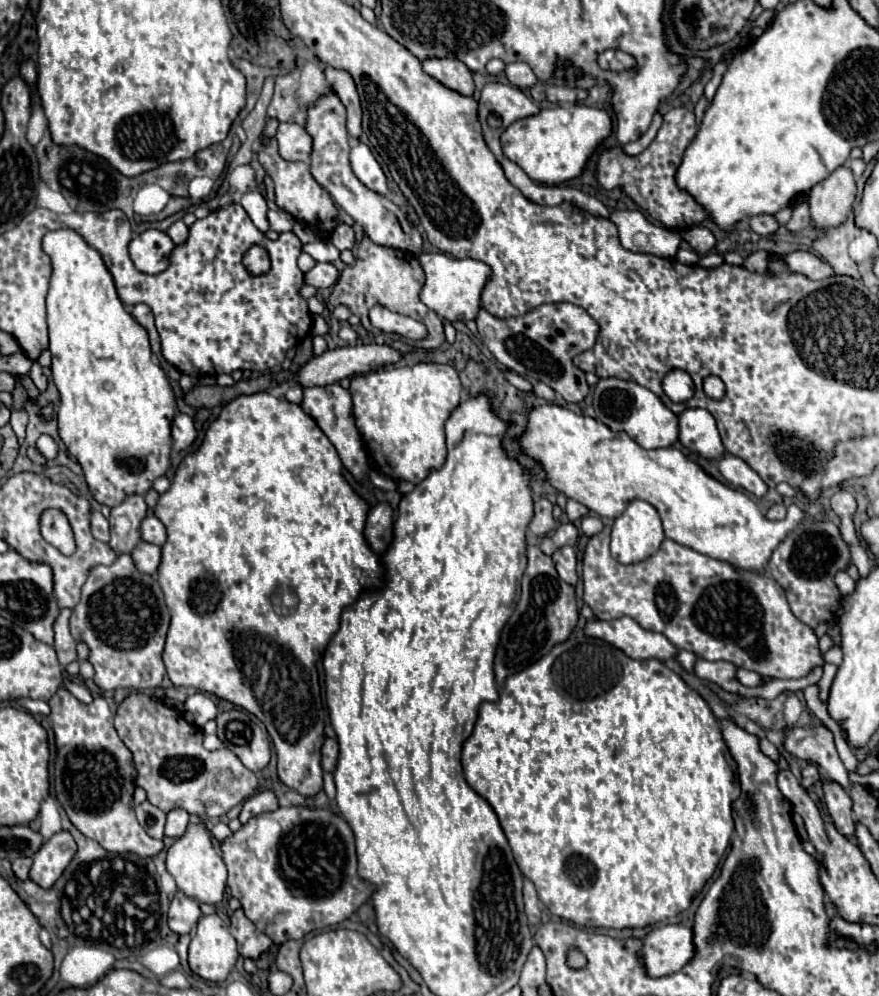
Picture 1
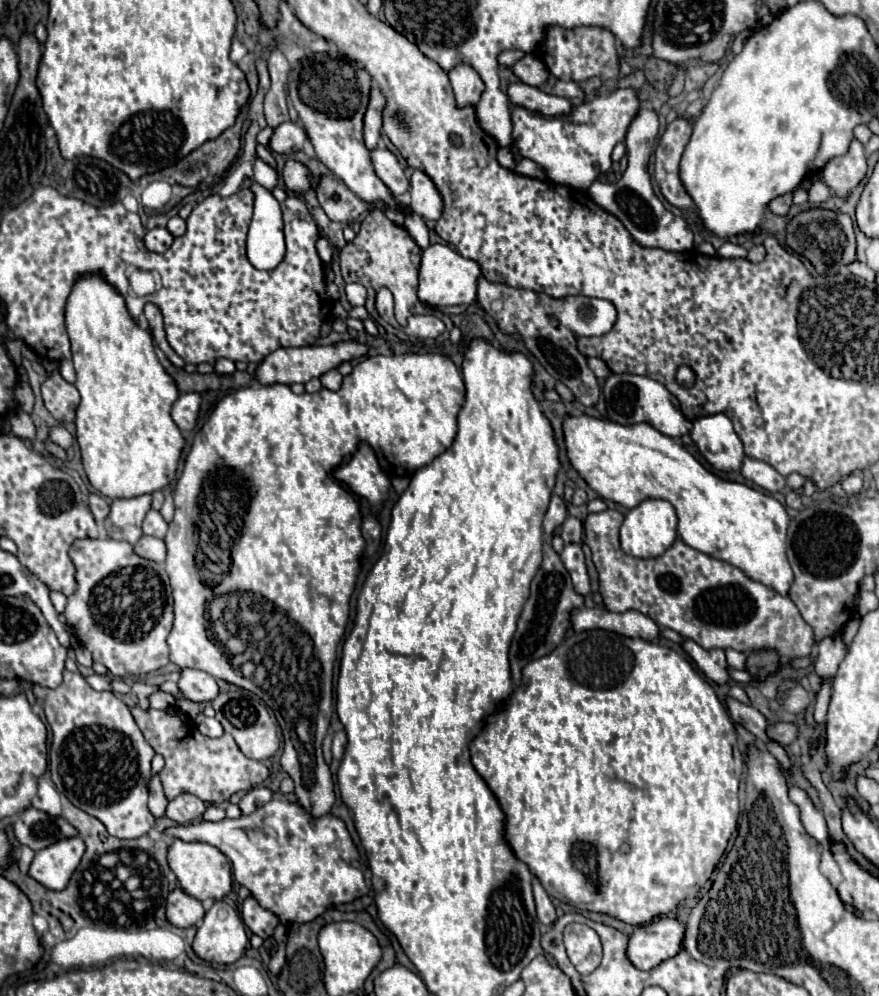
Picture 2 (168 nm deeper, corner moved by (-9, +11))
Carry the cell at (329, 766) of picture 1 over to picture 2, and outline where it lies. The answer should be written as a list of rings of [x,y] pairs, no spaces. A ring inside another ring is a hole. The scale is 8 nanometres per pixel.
[[[340,730],[340,732],[334,734],[334,738],[332,738],[332,754],[334,754],[334,760],[342,760],[346,742],[348,740],[346,740],[346,732],[344,730]]]

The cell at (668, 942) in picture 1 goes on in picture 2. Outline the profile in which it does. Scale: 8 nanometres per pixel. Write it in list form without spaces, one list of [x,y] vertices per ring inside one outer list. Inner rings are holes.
[[[660,918],[640,926],[628,942],[628,958],[638,970],[652,970],[664,960],[674,958],[684,946],[686,924],[678,918]]]

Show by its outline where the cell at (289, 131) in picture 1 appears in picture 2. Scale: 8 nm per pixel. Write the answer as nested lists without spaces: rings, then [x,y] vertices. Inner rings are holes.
[[[284,122],[276,126],[274,136],[270,140],[270,148],[278,154],[294,154],[304,148],[306,140],[308,140],[308,134],[300,122]]]

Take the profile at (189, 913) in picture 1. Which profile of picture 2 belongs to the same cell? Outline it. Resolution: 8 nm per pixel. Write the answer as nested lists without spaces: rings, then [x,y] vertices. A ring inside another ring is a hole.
[[[180,886],[170,892],[166,904],[166,918],[170,924],[178,928],[194,926],[198,920],[204,918],[204,906],[200,900],[186,894]]]

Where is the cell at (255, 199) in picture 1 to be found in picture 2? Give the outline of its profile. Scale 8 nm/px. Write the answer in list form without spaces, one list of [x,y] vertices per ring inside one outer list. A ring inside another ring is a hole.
[[[260,158],[254,162],[254,180],[262,186],[262,188],[268,188],[270,192],[276,188],[276,182],[278,182],[278,174],[274,168],[270,168],[268,164],[264,164]]]

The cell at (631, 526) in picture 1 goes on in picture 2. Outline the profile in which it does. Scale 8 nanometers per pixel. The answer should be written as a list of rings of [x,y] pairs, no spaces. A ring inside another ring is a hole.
[[[646,498],[636,508],[632,508],[624,518],[624,524],[620,528],[622,550],[636,558],[656,558],[676,540],[676,524],[678,520],[672,504],[660,498]]]

